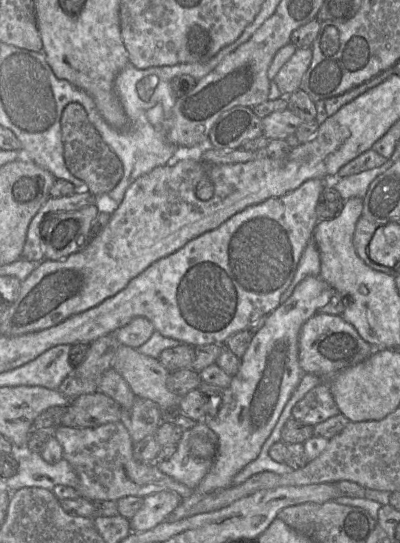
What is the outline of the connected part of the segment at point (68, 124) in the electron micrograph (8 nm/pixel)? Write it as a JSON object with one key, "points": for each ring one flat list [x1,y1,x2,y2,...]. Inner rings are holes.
{"points":[[69,103,61,116,61,133,64,148,64,161,68,171,85,183,93,195,110,192,123,175,122,163,117,155,102,140,89,121,87,113,79,103]]}

